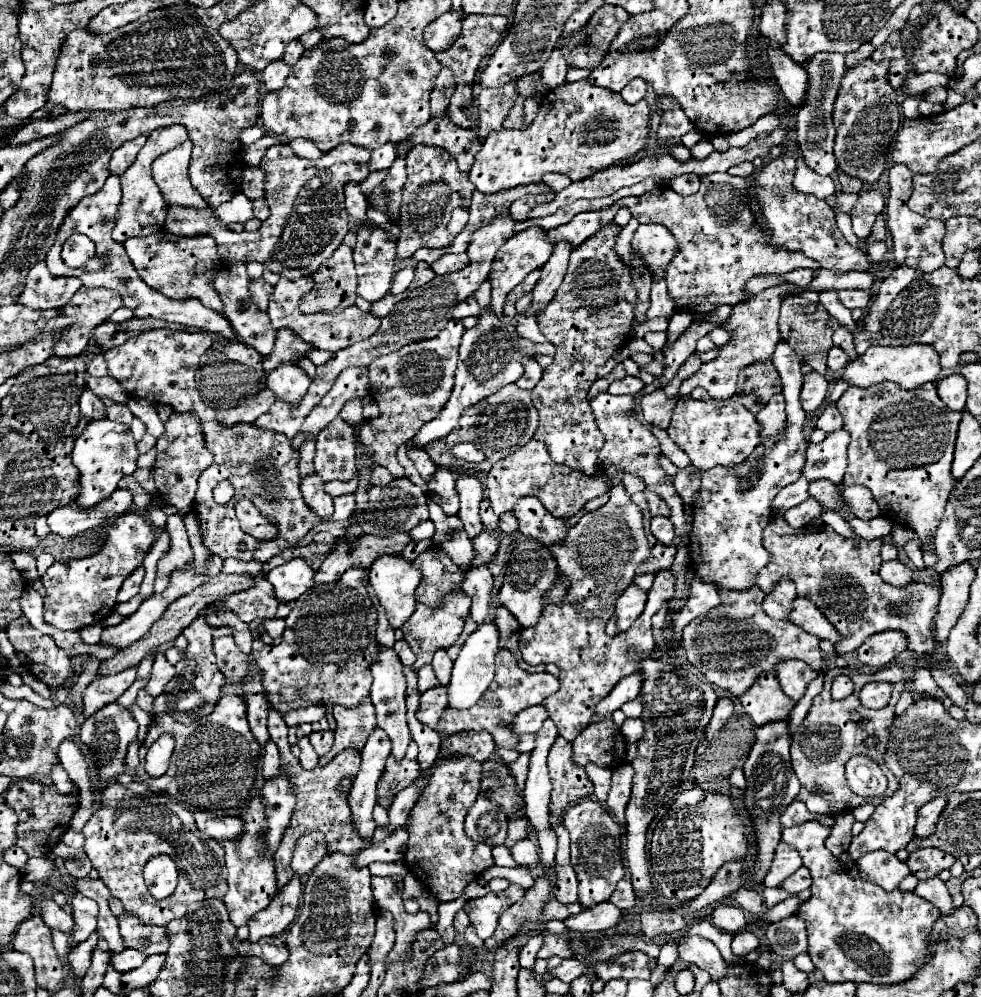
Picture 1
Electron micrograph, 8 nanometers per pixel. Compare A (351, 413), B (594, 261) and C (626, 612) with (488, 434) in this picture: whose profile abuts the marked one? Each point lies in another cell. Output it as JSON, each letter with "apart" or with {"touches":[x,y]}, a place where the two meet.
{"A":"apart","B":{"touches":[536,411]},"C":"apart"}

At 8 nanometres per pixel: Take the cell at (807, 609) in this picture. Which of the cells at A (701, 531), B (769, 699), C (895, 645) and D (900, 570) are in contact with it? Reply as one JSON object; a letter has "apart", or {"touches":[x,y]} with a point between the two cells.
{"A":"apart","B":"apart","C":"apart","D":"apart"}

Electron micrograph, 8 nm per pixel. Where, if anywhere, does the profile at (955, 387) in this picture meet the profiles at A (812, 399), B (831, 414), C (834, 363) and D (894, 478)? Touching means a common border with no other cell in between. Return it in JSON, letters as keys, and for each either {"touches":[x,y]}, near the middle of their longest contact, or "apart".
{"A":"apart","B":"apart","C":"apart","D":{"touches":[943,401]}}

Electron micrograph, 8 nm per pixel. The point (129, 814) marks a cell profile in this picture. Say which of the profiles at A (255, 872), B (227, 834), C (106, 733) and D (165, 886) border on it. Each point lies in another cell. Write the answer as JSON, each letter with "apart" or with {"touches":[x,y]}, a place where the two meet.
{"A":{"touches":[226,870]},"B":{"touches":[202,832]},"C":{"touches":[104,787]},"D":{"touches":[145,881]}}

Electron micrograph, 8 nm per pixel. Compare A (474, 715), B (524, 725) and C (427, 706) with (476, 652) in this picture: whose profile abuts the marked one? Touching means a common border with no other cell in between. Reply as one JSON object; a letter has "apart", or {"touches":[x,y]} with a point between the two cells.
{"A":{"touches":[484,690]},"B":"apart","C":{"touches":[447,695]}}

